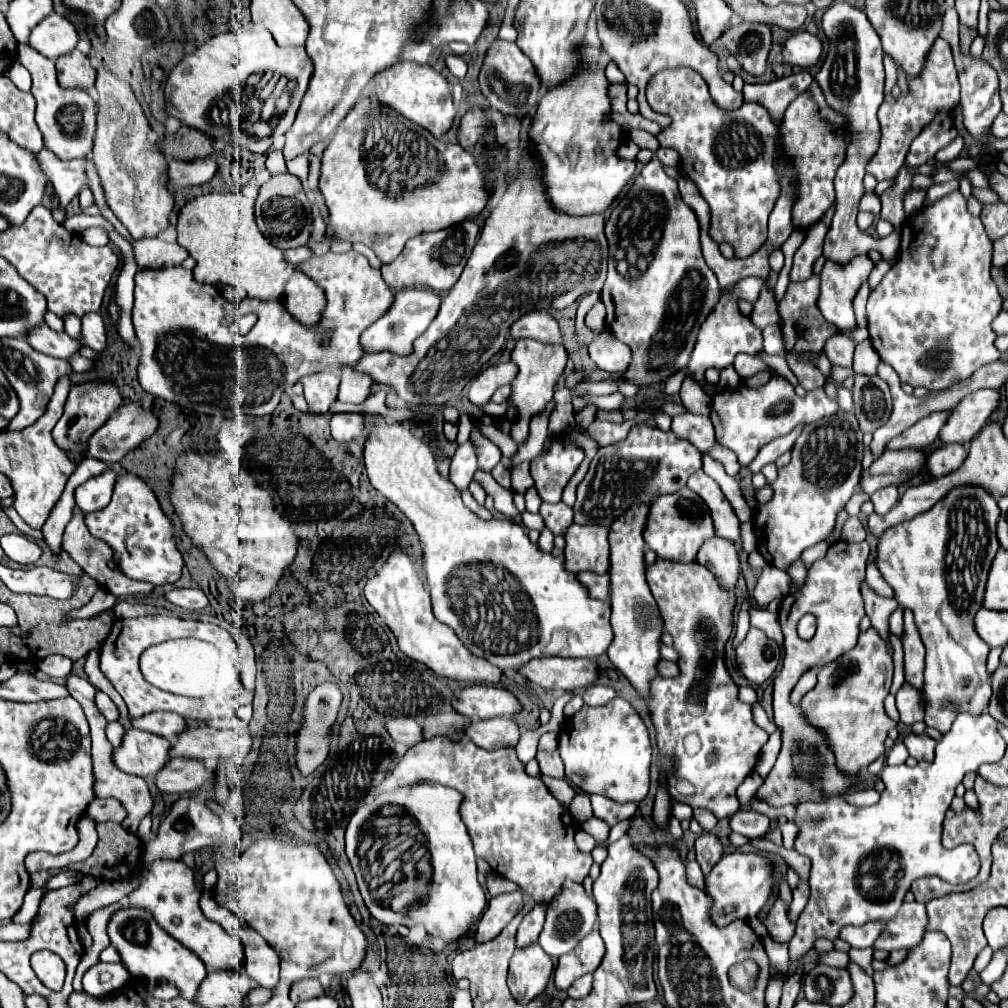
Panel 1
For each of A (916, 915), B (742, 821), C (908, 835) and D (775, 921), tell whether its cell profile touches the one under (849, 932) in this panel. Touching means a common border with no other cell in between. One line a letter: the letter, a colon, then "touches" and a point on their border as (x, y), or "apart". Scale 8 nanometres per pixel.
A: touches (878, 935)
B: apart
C: touches (859, 925)
D: apart

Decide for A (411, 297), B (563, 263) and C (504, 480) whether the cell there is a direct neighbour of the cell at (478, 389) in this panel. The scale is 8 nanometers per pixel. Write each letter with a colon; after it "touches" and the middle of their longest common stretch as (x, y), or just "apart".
A: apart
B: touches (473, 378)
C: apart

